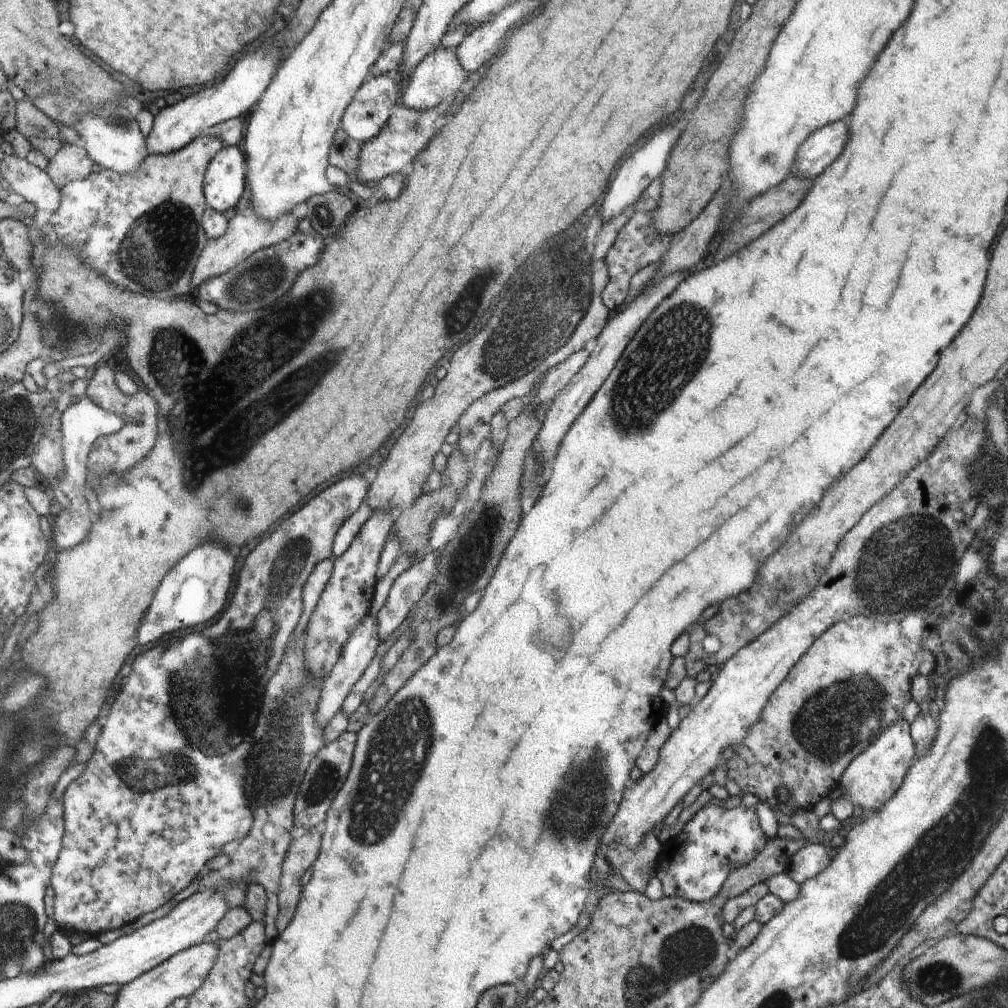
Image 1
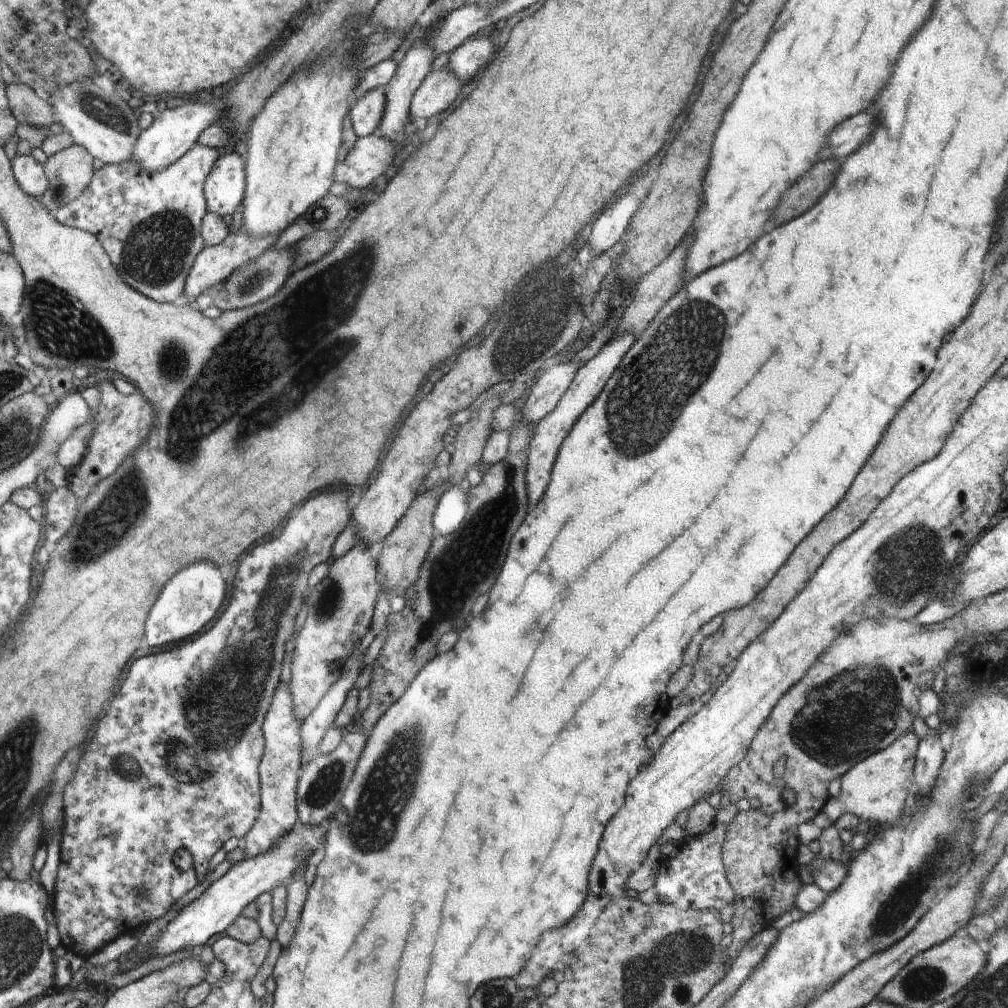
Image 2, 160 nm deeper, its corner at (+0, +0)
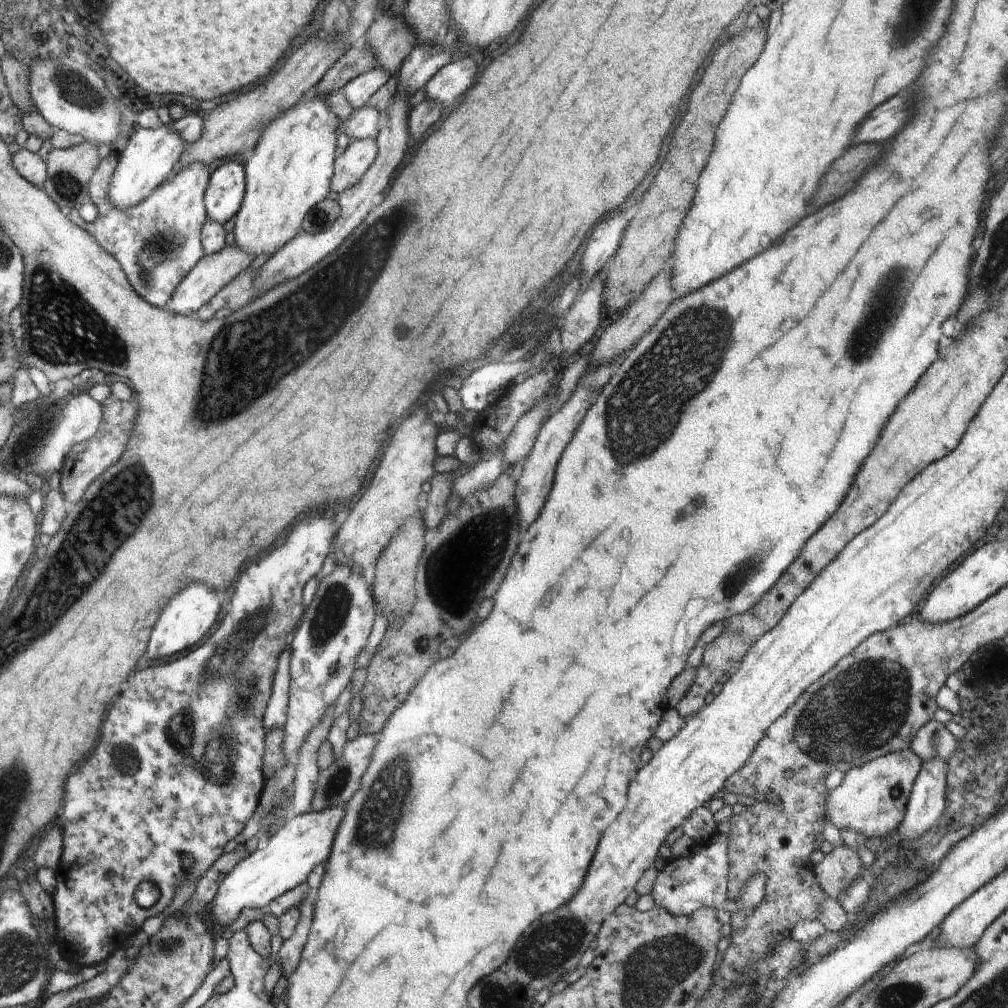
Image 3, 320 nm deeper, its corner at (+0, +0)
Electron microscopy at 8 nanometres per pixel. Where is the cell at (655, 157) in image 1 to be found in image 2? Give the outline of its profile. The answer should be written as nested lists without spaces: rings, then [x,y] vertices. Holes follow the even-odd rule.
[[[648,172],[642,180],[636,178],[636,184],[630,186],[618,202],[614,202],[610,208],[606,208],[598,220],[592,226],[590,234],[590,246],[592,246],[592,258],[599,257],[602,253],[611,253],[612,246],[623,240],[624,234],[629,228],[632,214],[647,197],[650,182],[654,176]]]

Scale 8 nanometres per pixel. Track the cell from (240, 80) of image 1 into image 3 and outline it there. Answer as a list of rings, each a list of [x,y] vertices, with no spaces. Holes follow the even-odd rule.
[[[163,124],[160,129],[139,129],[129,136],[126,147],[118,154],[118,166],[111,179],[110,200],[117,209],[135,207],[143,203],[159,188],[183,157],[186,142],[172,129],[169,124]]]

